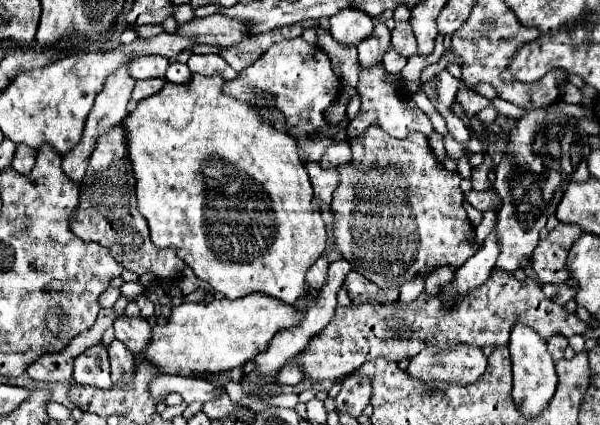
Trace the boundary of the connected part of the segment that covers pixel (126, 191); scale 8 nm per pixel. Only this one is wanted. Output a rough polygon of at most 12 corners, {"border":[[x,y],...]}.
{"border":[[120,125],[96,141],[70,229],[124,269],[176,279],[136,209]]}

